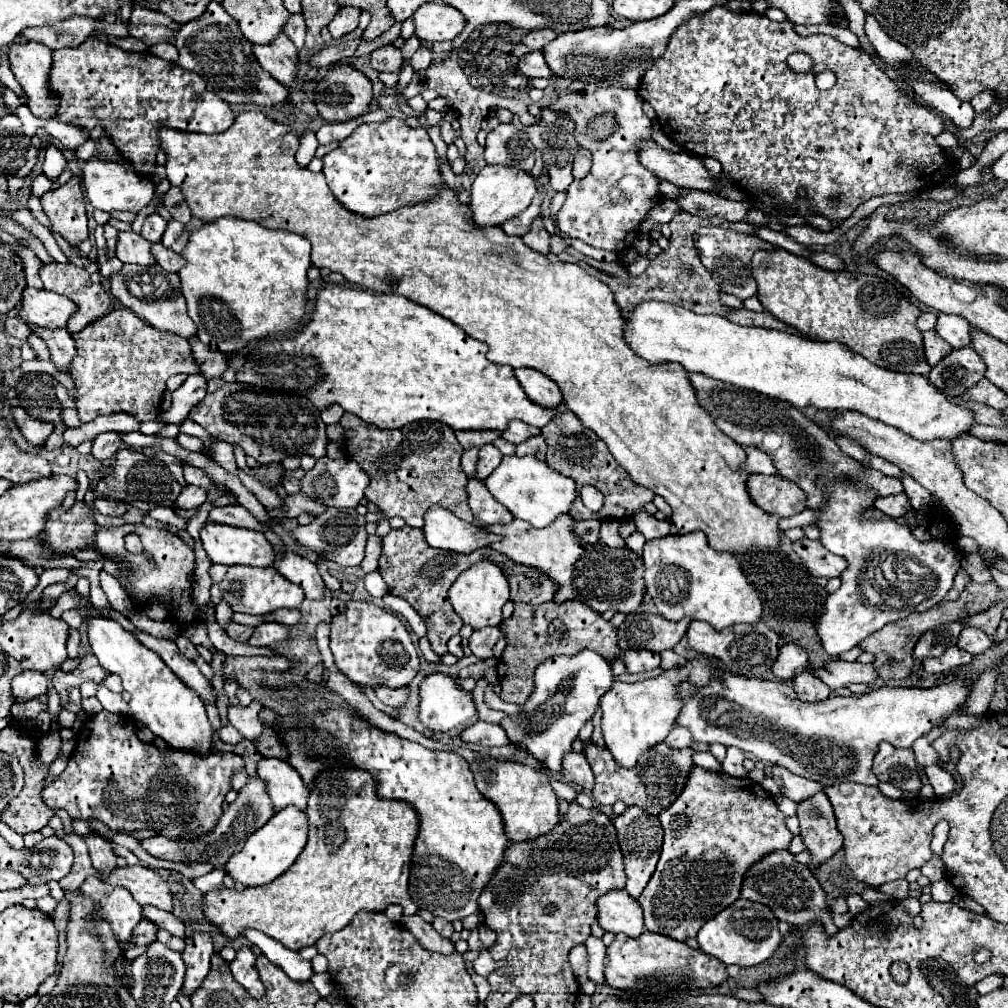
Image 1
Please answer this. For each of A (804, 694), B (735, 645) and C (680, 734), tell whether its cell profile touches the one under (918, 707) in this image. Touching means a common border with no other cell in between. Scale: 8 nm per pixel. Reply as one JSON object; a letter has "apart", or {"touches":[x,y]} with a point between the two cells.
{"A":{"touches":[804,700]},"B":{"touches":[742,675]},"C":{"touches":[688,729]}}

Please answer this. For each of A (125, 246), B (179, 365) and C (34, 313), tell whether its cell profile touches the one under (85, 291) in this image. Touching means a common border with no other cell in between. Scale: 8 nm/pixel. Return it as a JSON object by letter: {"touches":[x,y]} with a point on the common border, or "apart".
{"A":"apart","B":{"touches":[92,321]},"C":{"touches":[65,296]}}

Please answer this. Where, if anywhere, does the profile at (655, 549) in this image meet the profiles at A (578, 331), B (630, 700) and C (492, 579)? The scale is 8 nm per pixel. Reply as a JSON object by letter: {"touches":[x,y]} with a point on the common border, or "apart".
{"A":{"touches":[707,541]},"B":"apart","C":"apart"}

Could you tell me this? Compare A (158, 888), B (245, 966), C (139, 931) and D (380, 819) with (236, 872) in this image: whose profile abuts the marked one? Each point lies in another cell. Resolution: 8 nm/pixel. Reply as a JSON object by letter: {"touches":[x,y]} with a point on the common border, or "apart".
{"A":"apart","B":"apart","C":"apart","D":{"touches":[293,861]}}

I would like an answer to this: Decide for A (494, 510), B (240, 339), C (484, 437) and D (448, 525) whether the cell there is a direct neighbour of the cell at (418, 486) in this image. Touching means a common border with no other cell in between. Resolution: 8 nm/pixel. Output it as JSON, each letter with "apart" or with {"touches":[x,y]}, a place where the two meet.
{"A":{"touches":[467,501]},"B":"apart","C":{"touches":[458,441]},"D":{"touches":[447,510]}}

